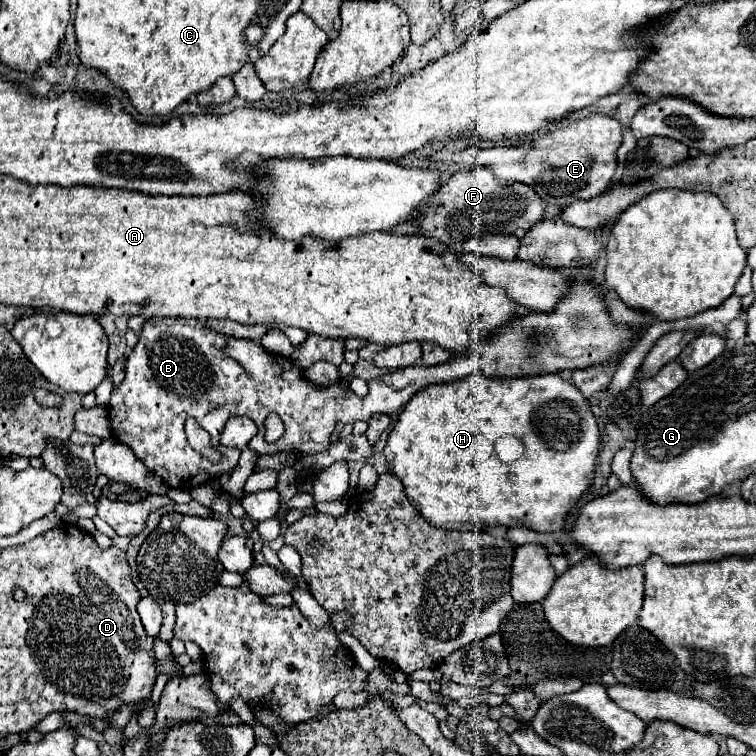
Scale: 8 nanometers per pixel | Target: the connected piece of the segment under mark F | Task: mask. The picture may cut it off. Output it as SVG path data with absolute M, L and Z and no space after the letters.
M488 167L458 171L446 183L442 183L440 191L430 201L440 207L436 213L422 215L418 219L422 227L420 235L440 239L452 249L472 237L486 233L524 233L544 217L546 209L544 199L536 195L534 187L524 183L500 183L500 179L496 179Z

